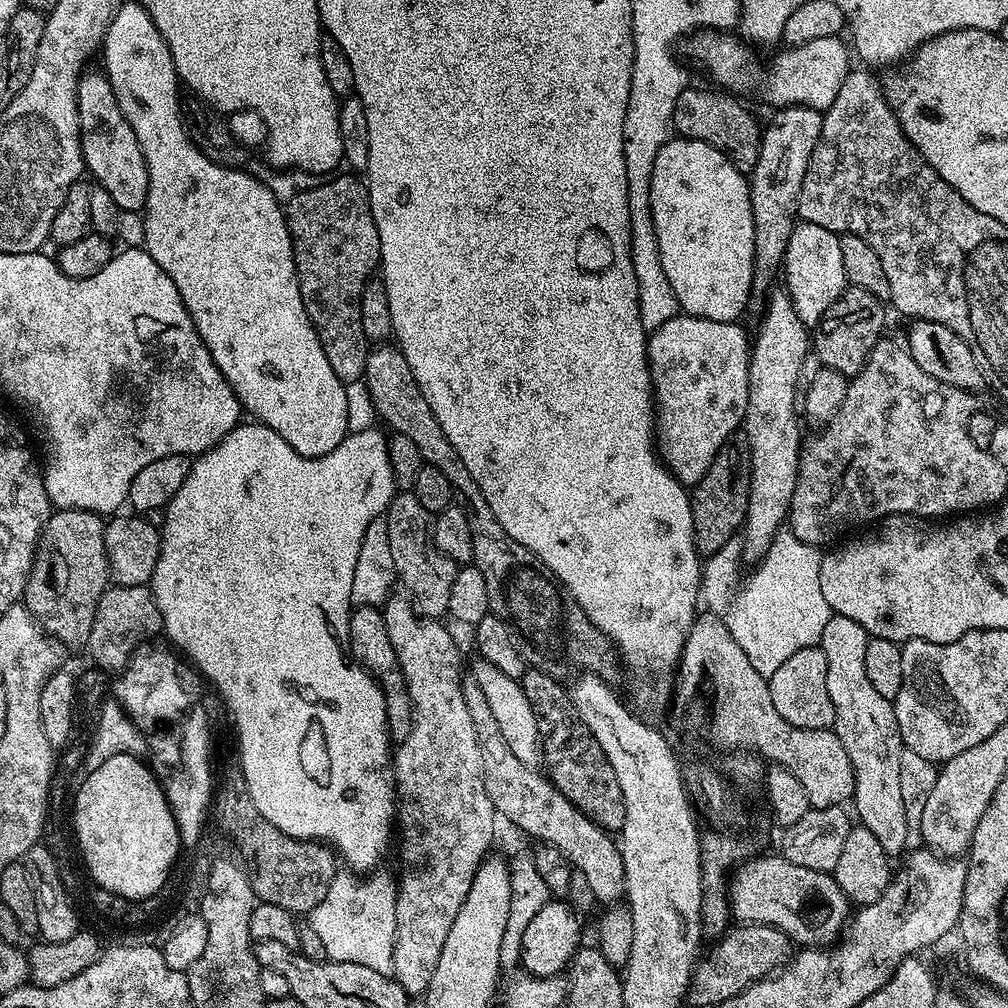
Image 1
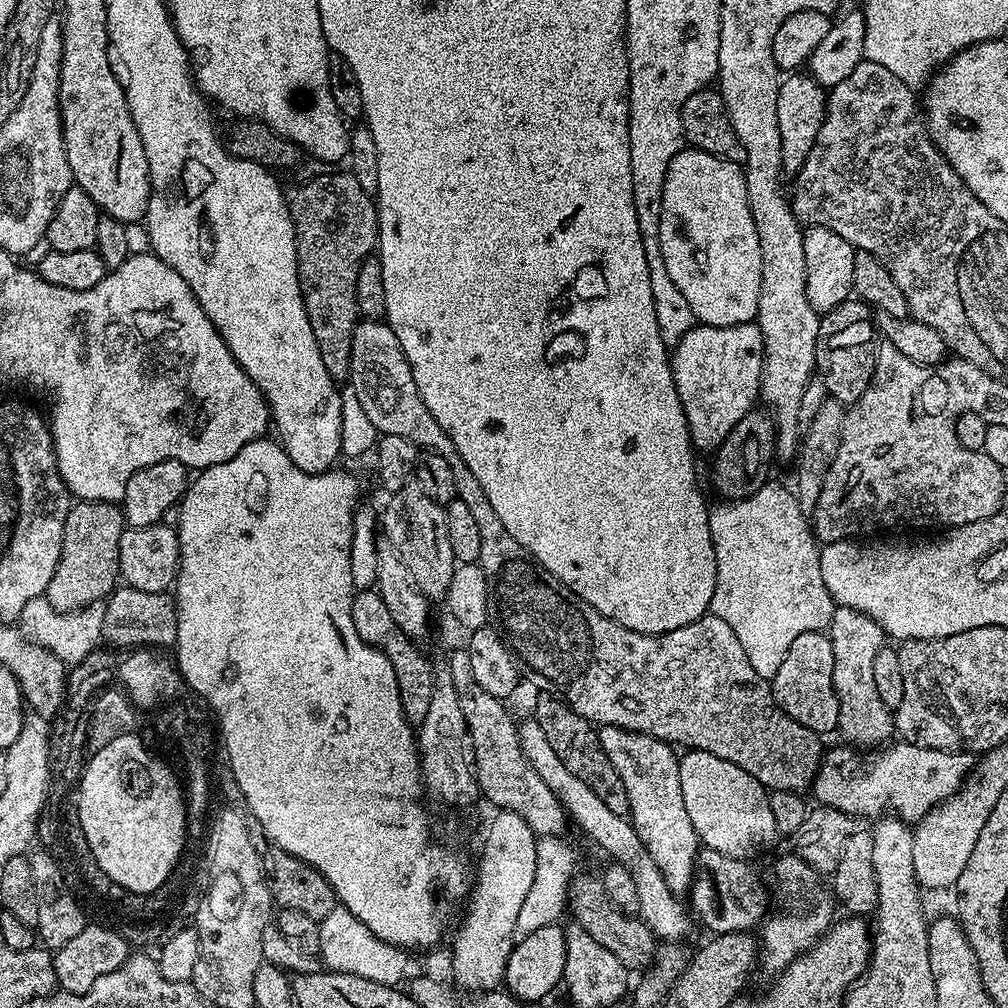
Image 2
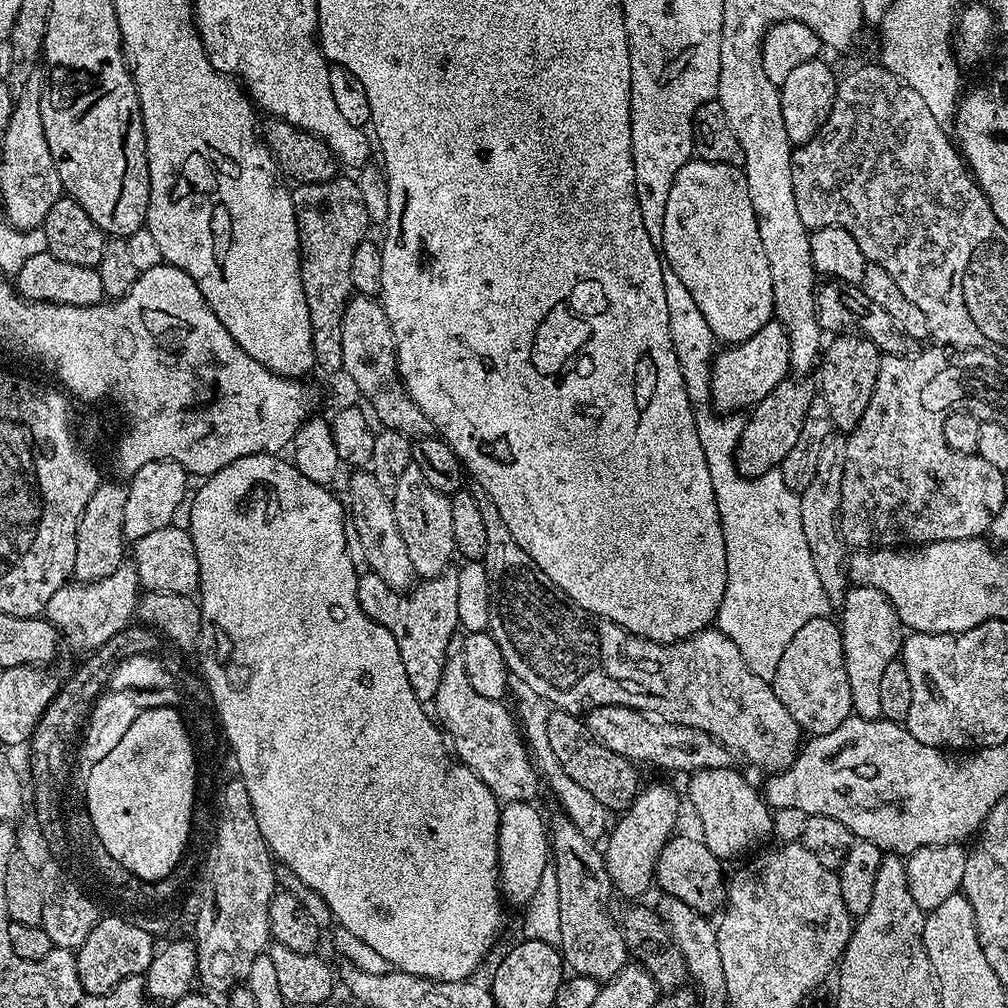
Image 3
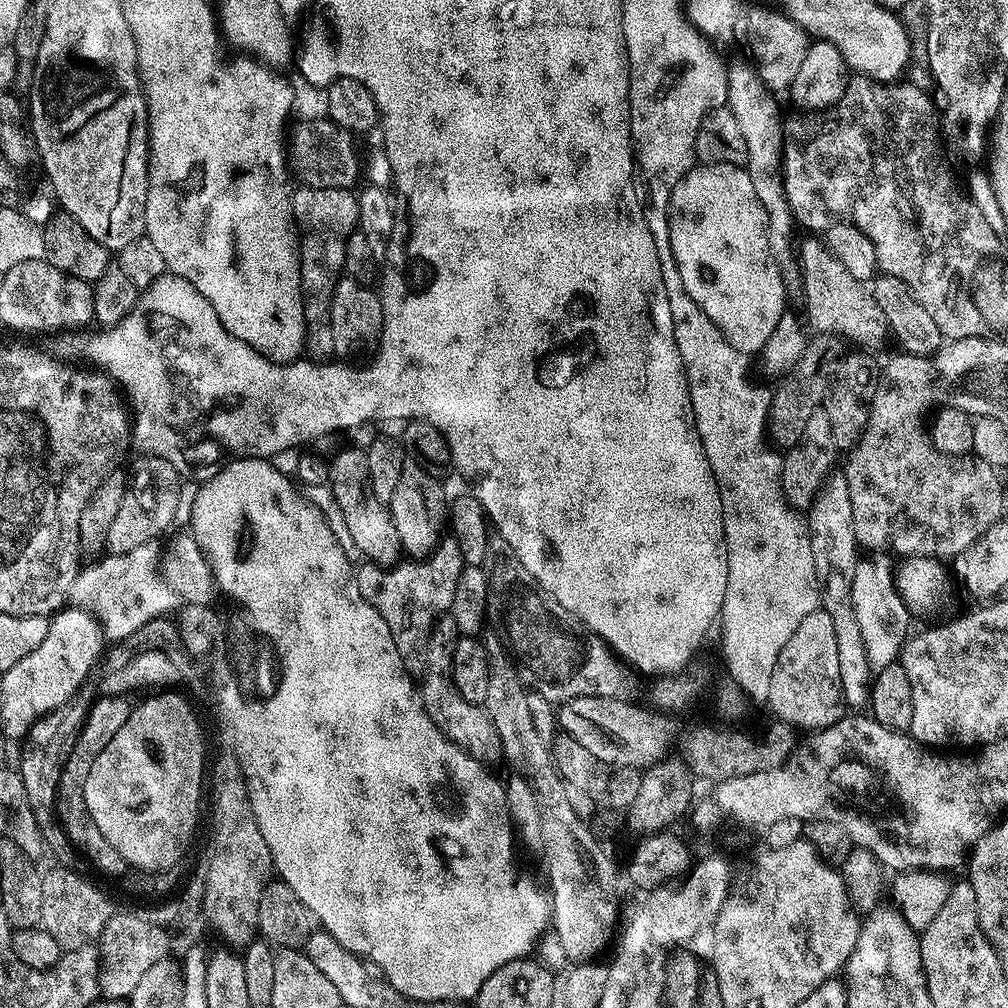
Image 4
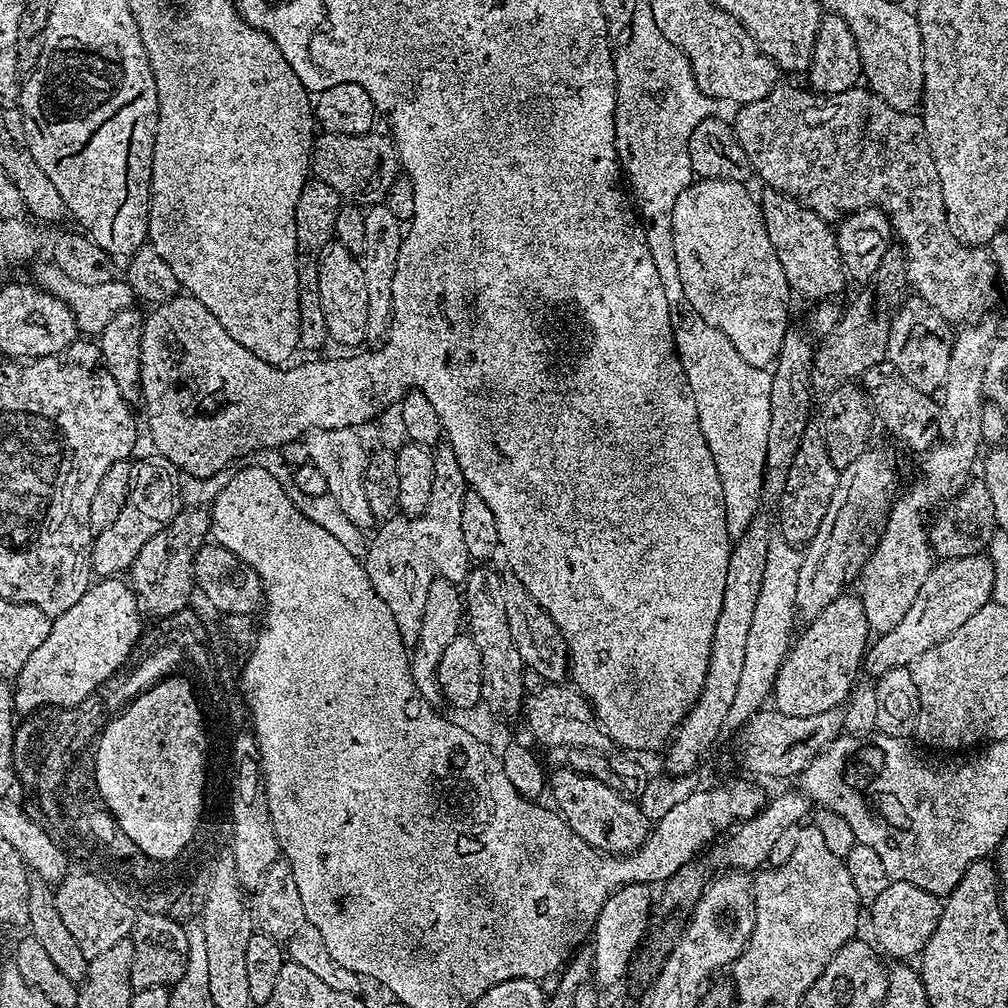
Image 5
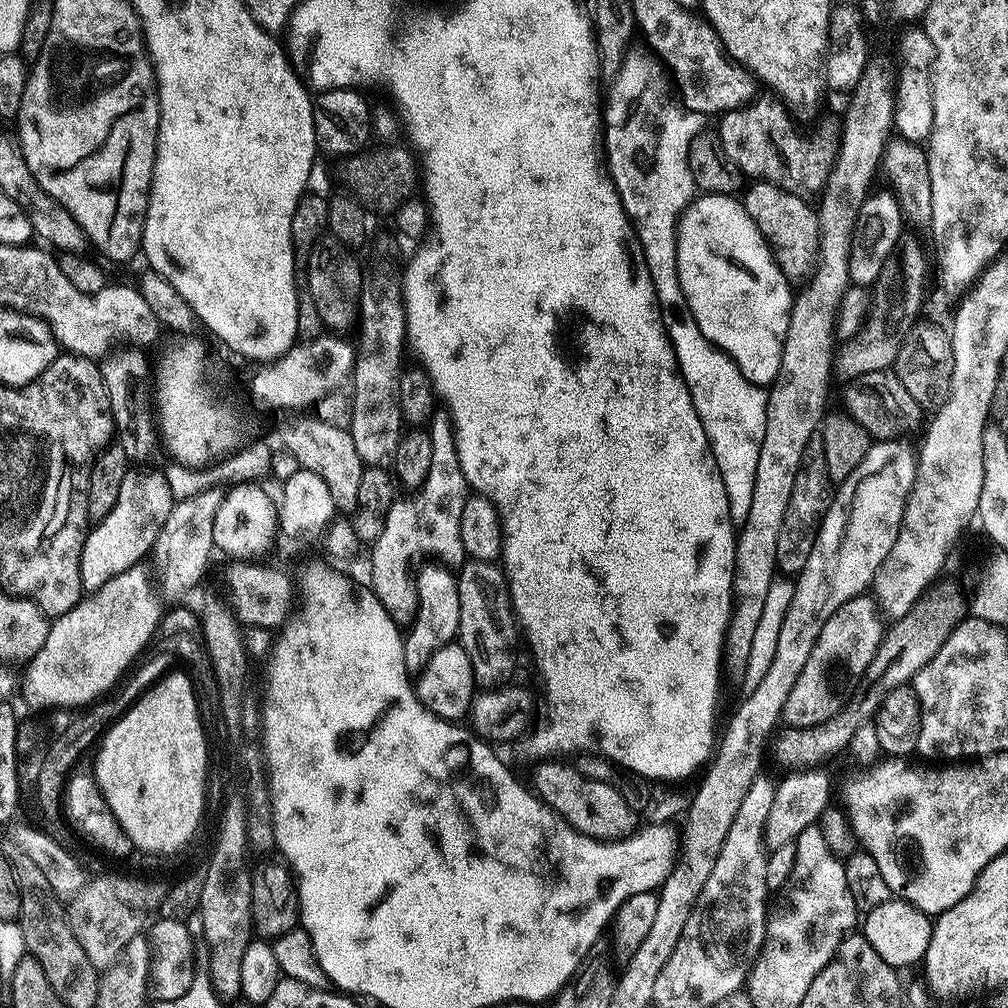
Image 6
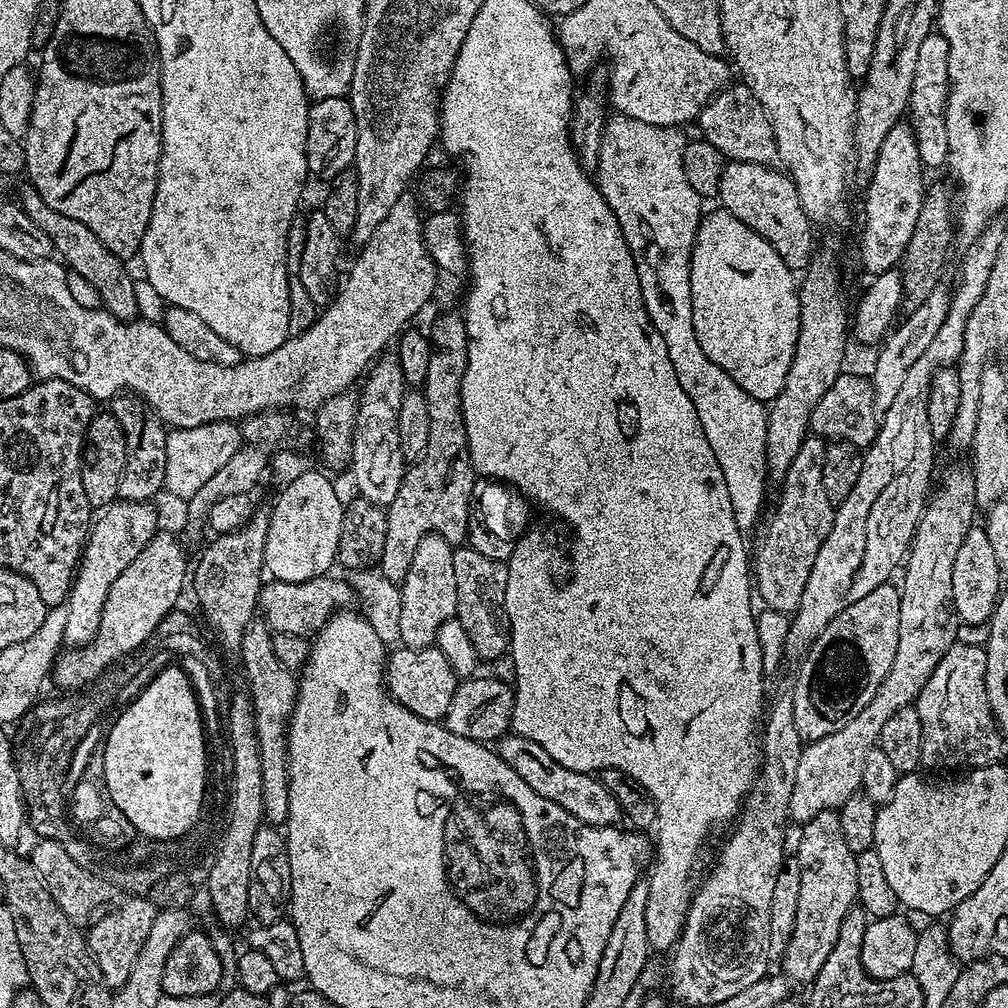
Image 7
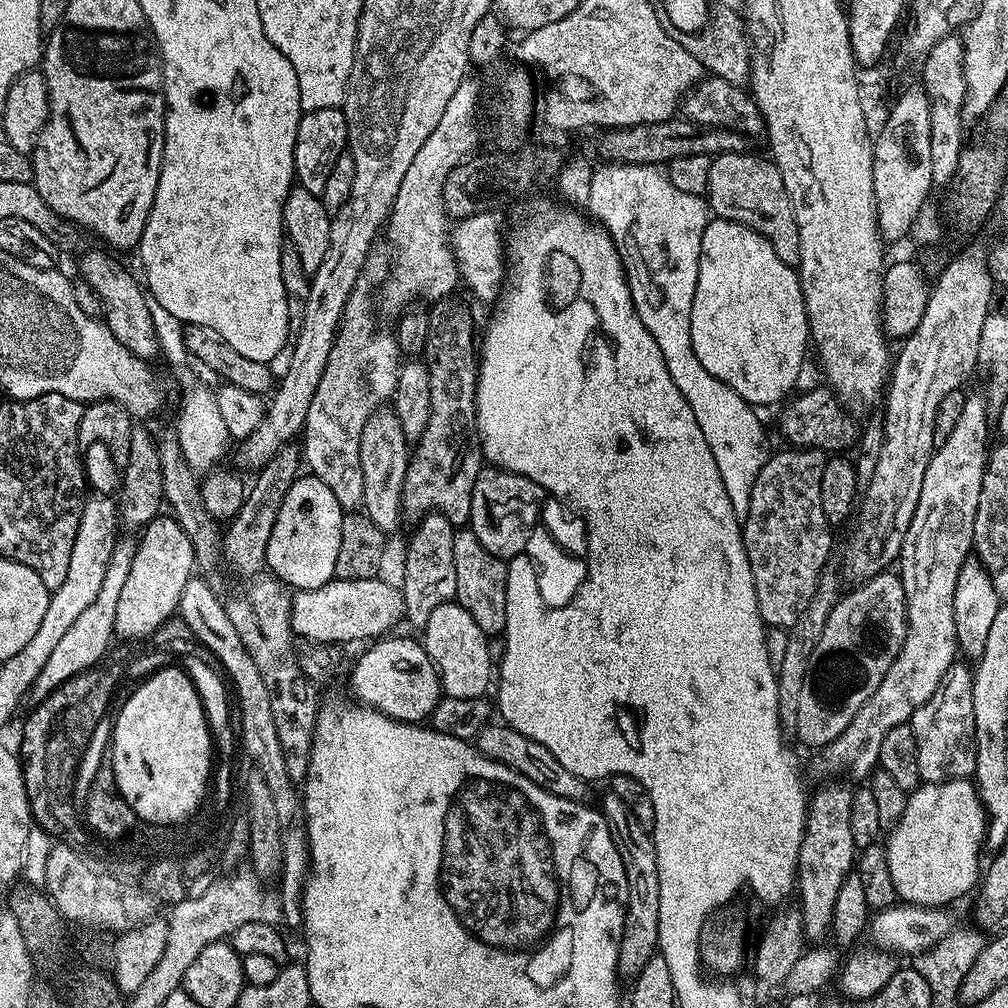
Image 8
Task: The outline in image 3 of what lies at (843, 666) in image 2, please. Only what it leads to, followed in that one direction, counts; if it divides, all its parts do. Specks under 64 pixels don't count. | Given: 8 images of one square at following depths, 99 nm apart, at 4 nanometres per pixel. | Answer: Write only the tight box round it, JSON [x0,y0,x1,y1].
[838,586,906,720]

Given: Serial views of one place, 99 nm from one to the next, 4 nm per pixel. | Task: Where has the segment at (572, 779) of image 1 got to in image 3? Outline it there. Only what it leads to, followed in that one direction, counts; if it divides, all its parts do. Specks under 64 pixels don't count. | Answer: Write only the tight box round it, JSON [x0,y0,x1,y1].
[546,710,642,814]

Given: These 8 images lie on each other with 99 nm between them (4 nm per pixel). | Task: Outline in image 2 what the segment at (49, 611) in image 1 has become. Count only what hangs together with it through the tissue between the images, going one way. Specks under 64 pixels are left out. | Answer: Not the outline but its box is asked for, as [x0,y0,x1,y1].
[47,500,125,612]

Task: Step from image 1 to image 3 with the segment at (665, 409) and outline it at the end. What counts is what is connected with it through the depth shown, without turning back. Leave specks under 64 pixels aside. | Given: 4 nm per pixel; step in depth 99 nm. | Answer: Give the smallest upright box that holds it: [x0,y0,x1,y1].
[710,318,790,414]

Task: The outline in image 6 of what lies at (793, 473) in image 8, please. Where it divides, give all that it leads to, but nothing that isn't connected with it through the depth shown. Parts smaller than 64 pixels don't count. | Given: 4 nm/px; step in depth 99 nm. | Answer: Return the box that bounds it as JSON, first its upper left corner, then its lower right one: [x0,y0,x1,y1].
[776,434,834,578]

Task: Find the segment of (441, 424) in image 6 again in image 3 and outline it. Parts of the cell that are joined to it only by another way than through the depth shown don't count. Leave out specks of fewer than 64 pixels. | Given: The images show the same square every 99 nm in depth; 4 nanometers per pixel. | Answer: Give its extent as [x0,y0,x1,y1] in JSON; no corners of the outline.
[357,567,460,702]

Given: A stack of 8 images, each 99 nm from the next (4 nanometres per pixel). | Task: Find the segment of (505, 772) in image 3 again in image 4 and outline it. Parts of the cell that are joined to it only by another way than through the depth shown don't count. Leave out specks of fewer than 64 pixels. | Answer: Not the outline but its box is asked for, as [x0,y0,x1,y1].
[418,615,505,766]

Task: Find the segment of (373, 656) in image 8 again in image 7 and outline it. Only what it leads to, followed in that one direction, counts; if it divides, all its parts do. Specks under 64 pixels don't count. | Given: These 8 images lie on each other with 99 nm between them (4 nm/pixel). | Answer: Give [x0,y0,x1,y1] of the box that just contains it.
[386,647,458,721]

